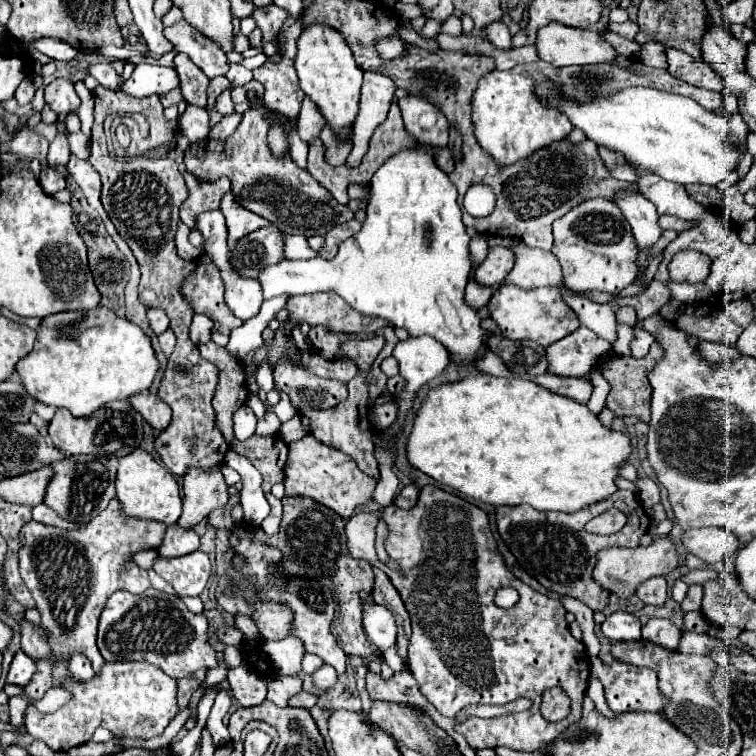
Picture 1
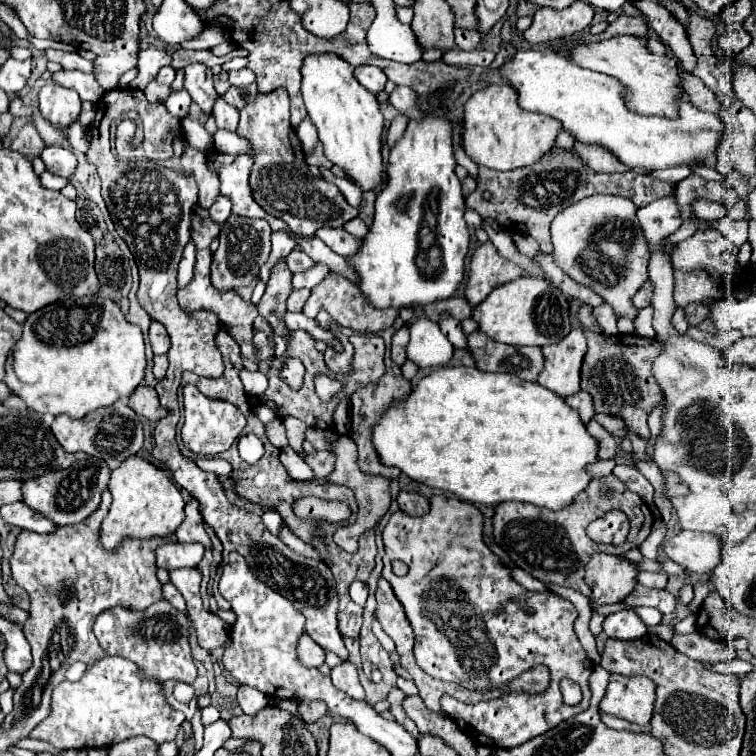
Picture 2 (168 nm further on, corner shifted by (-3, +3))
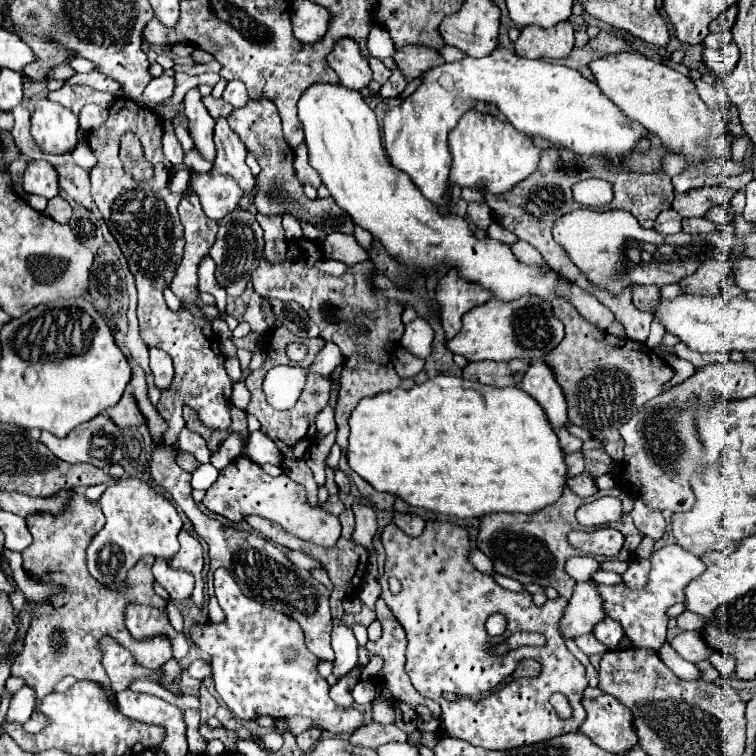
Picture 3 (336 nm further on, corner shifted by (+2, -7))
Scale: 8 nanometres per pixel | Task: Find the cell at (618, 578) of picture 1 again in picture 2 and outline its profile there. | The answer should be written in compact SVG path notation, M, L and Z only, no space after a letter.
M593 554L585 566L585 584L591 588L589 606L621 602L635 588L637 566L619 556Z

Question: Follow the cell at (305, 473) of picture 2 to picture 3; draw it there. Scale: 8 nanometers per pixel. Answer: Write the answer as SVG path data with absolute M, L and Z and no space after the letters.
M252 432L248 442L248 456L260 458L260 462L270 462L274 466L282 466L282 454L278 452L276 444L264 432Z

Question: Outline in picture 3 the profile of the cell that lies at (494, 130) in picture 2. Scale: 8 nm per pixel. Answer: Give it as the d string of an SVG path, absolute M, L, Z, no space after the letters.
M478 110L466 112L458 126L450 132L448 140L454 158L450 182L462 188L468 186L490 194L508 192L514 184L528 178L538 168L542 154L540 148L536 148L532 136L522 134L512 124Z

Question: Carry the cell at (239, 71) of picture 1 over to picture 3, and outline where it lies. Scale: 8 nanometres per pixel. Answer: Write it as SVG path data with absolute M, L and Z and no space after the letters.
M240 80L228 82L222 98L224 98L226 102L230 102L234 108L242 108L242 106L250 100L250 98L248 98L248 92L246 92L246 86L244 86Z

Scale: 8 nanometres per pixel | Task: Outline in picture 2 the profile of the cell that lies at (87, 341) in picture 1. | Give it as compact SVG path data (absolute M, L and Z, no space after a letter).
M101 296L75 298L69 302L47 304L27 316L23 322L23 336L13 346L9 366L5 366L3 382L31 410L53 416L67 414L69 418L79 420L97 408L129 398L145 376L145 364L143 332L125 320L123 312L113 300Z

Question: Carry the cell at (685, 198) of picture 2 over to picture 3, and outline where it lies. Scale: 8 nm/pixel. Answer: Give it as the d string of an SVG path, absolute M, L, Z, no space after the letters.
M714 206L707 212L706 219L716 224L728 224L728 210L724 206Z

